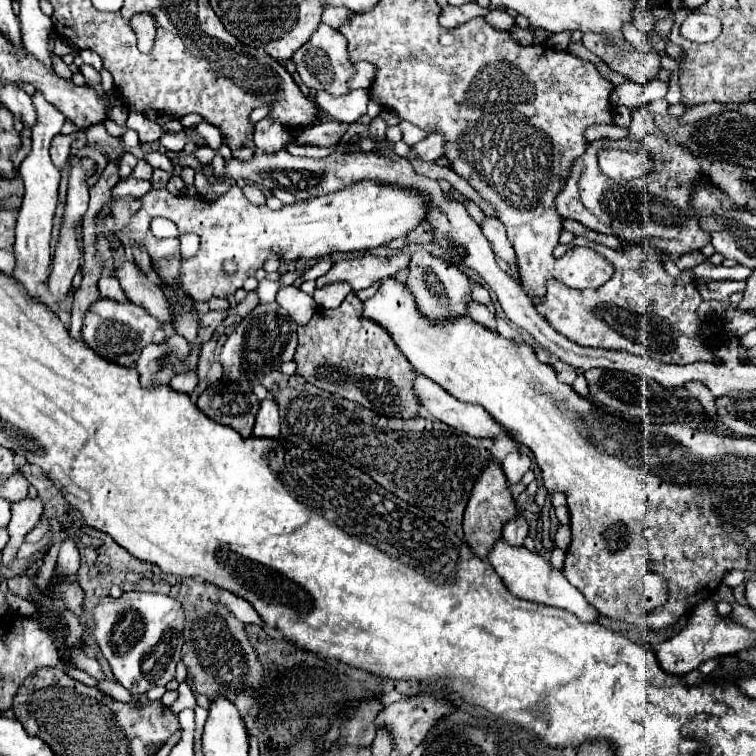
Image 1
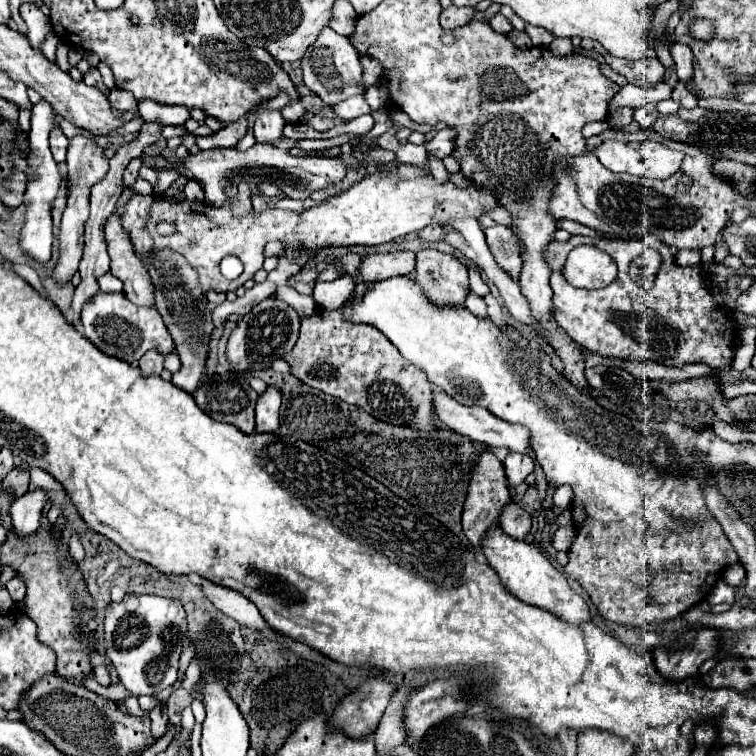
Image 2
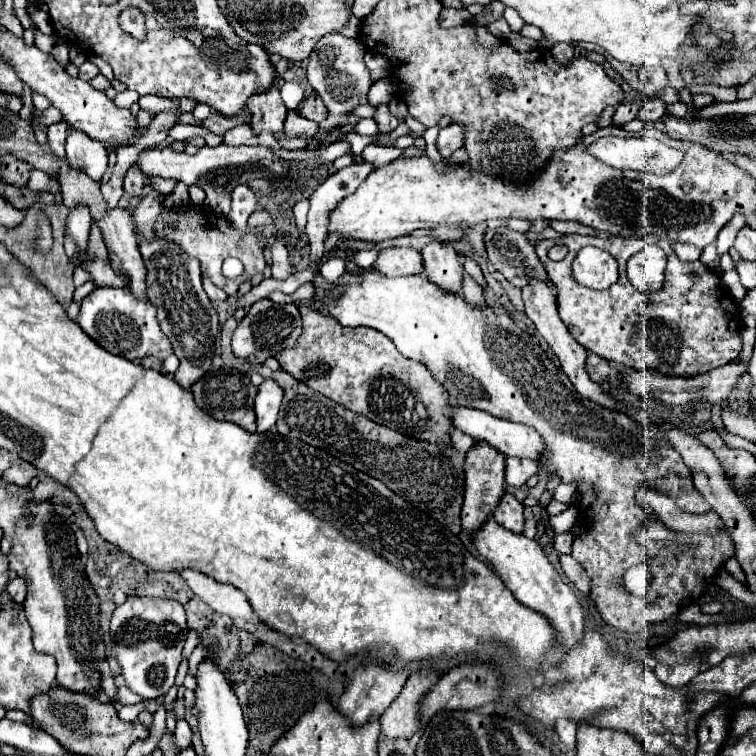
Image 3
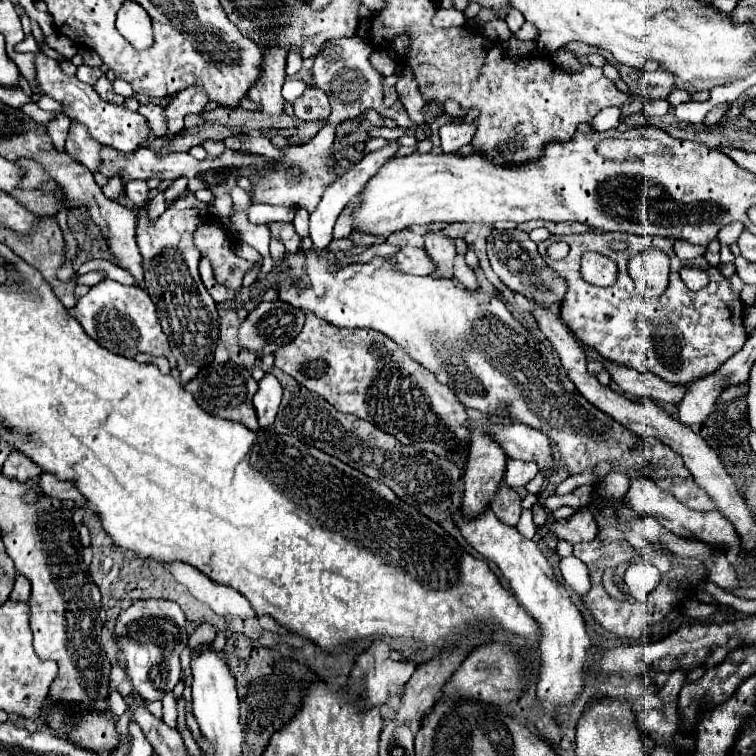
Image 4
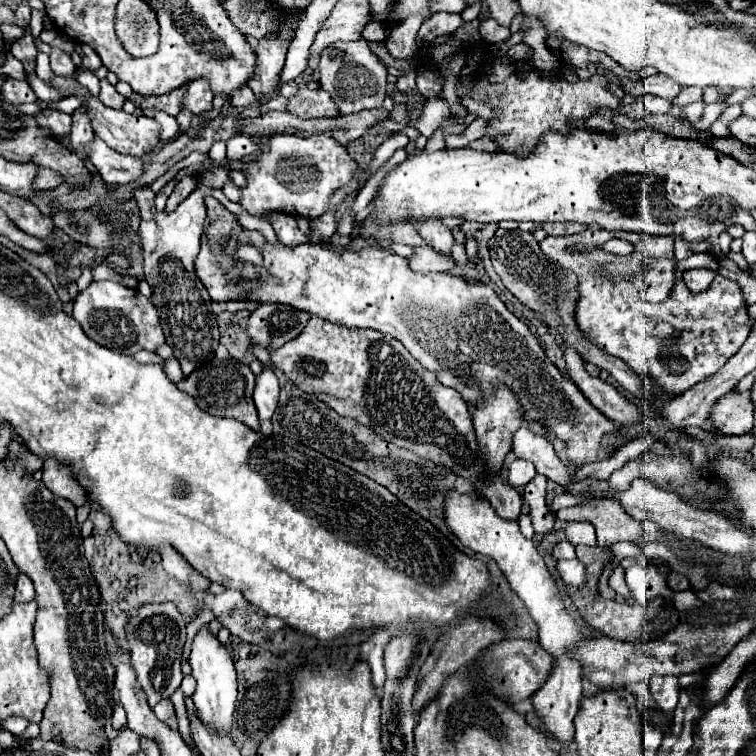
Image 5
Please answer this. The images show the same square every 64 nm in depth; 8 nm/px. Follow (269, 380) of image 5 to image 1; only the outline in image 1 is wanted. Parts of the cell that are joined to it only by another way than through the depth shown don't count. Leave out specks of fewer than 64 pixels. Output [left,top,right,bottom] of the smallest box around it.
[254,396,280,438]

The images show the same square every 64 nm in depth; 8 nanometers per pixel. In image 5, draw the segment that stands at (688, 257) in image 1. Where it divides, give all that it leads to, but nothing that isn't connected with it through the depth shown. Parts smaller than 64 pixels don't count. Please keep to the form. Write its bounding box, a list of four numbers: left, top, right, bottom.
[674,238,710,260]

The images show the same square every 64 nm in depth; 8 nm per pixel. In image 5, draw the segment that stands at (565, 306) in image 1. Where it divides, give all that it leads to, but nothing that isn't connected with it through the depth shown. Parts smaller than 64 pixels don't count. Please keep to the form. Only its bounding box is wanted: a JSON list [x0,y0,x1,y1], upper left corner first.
[539,230,754,398]

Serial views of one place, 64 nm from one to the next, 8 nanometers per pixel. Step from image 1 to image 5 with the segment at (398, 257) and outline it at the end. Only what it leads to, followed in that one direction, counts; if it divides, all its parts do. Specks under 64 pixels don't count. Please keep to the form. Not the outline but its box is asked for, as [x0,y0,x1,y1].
[408,246,454,272]

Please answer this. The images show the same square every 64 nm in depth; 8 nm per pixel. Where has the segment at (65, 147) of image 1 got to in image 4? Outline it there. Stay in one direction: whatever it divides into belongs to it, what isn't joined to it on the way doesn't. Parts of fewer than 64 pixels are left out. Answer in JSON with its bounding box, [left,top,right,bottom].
[46,114,70,150]

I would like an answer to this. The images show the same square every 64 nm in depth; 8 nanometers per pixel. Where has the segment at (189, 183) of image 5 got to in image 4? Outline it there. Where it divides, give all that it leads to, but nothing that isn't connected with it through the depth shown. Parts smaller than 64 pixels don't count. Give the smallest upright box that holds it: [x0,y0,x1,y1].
[166,178,188,202]

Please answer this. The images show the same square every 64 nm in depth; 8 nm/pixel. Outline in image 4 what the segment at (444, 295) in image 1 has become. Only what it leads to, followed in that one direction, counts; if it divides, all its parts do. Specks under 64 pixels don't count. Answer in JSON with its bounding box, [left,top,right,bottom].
[424,230,456,278]

